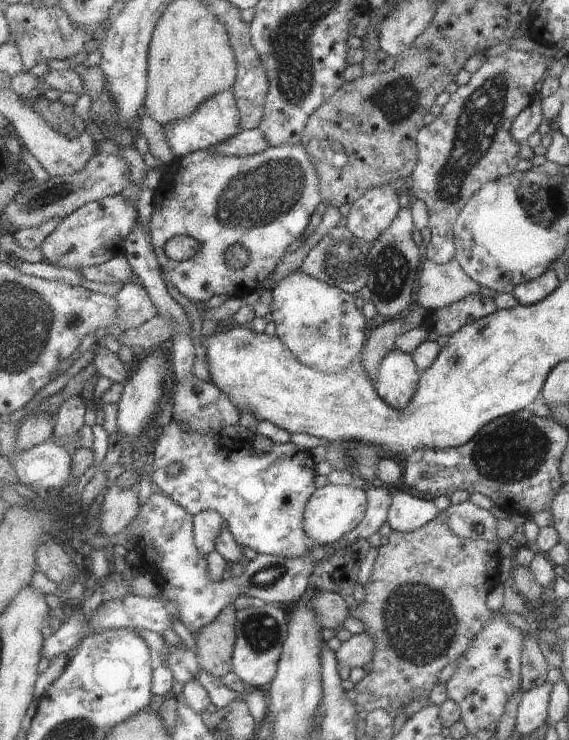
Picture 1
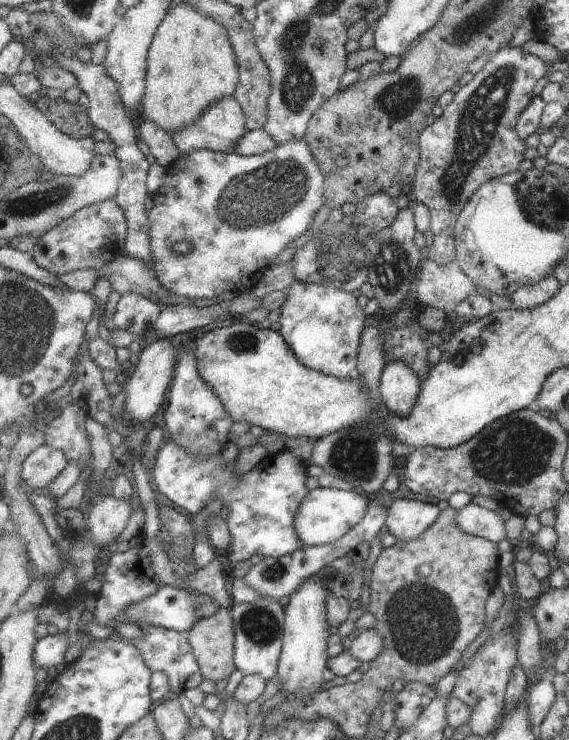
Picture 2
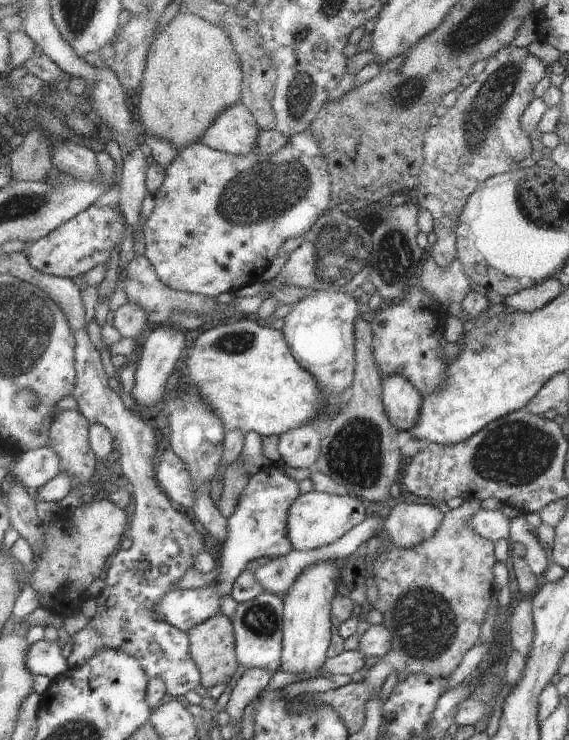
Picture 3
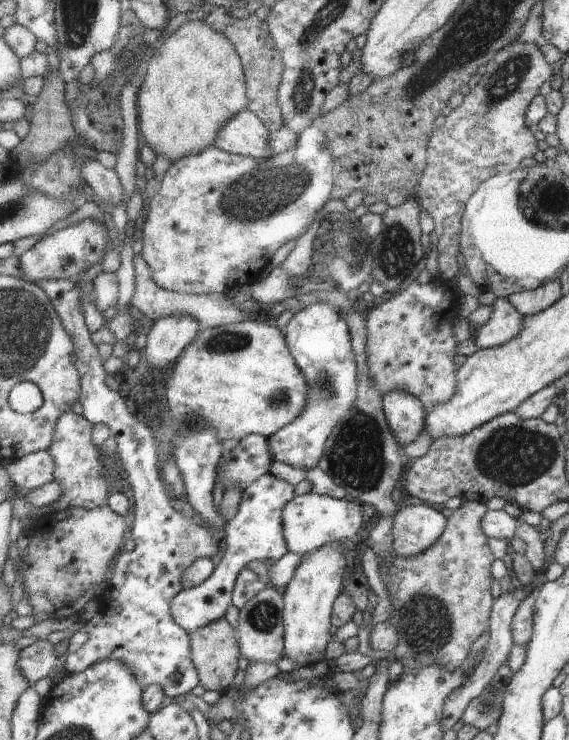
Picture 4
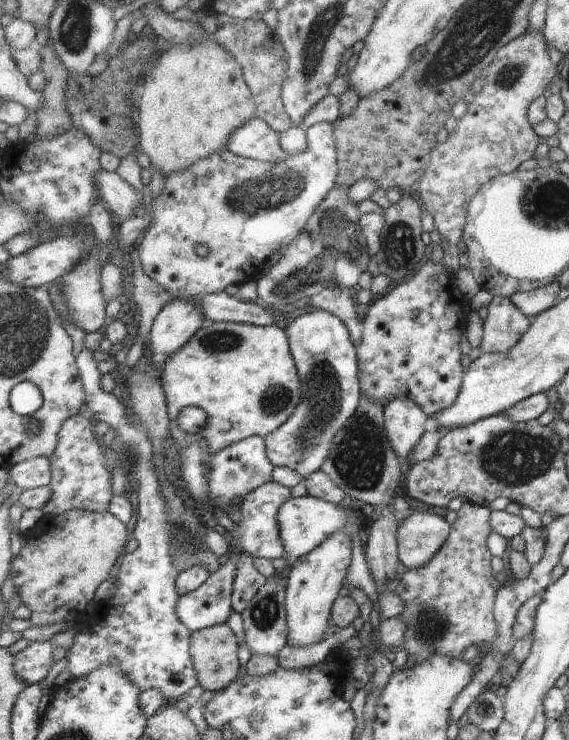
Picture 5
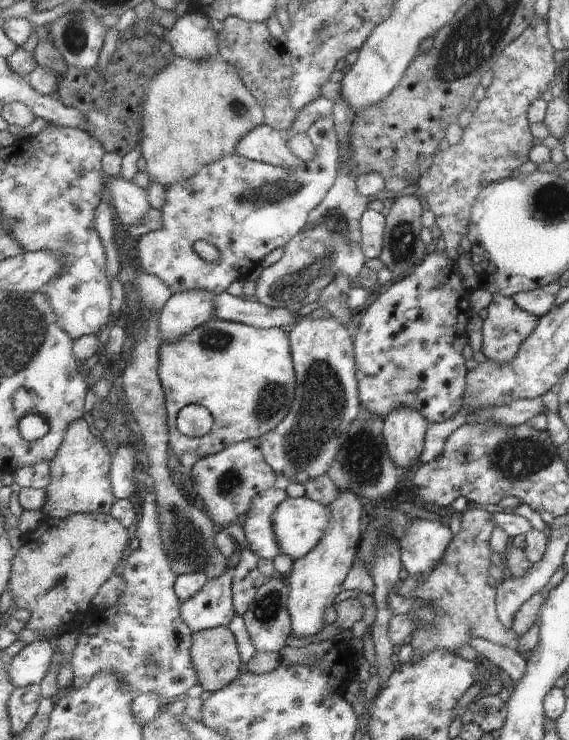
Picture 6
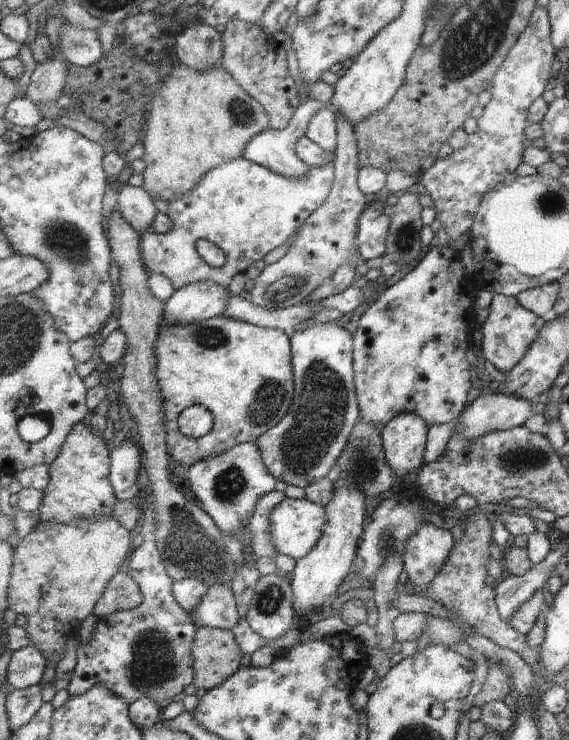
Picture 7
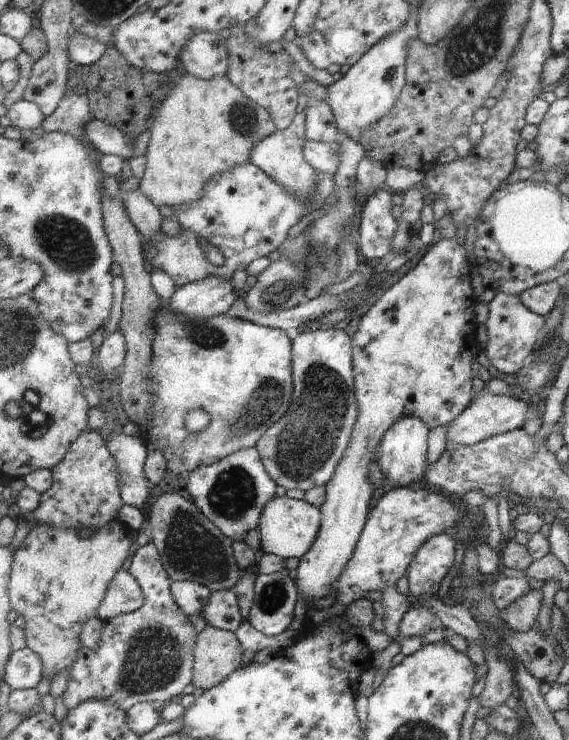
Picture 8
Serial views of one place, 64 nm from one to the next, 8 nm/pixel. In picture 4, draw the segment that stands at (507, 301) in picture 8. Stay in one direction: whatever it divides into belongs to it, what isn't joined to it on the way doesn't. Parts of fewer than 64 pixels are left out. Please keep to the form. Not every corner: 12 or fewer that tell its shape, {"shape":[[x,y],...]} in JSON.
{"shape":[[495,298],[489,319],[473,337],[488,349],[519,334],[523,317],[506,298]]}

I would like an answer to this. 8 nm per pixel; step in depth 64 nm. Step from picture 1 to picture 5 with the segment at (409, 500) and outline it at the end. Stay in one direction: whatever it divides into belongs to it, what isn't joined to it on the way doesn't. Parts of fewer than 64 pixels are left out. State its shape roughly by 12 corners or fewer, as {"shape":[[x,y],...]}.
{"shape":[[431,511],[400,517],[402,568],[415,570],[447,542],[451,529]]}

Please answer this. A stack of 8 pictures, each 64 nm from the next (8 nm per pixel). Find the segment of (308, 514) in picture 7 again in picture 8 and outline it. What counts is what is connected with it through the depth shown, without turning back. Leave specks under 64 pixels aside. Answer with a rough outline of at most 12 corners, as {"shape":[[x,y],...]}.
{"shape":[[286,495],[259,521],[261,553],[300,559],[319,538],[322,510]]}

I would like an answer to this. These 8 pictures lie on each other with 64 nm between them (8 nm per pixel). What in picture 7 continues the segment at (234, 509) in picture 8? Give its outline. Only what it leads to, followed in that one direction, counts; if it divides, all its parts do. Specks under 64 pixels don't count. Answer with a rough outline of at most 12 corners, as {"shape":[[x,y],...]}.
{"shape":[[257,443],[189,468],[224,531],[248,527],[278,480]]}

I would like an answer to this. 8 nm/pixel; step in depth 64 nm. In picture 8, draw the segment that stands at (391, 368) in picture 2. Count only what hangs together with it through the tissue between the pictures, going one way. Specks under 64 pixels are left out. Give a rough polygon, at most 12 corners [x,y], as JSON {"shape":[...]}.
{"shape":[[418,418],[393,424],[381,468],[393,486],[423,480],[430,428]]}

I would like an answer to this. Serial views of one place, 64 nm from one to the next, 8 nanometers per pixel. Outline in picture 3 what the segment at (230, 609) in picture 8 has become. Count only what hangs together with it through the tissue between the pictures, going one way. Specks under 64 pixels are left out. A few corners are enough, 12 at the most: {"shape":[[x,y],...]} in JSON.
{"shape":[[274,462],[228,518],[215,580],[167,592],[155,612],[182,631],[220,612],[257,558],[294,550],[301,484]]}

